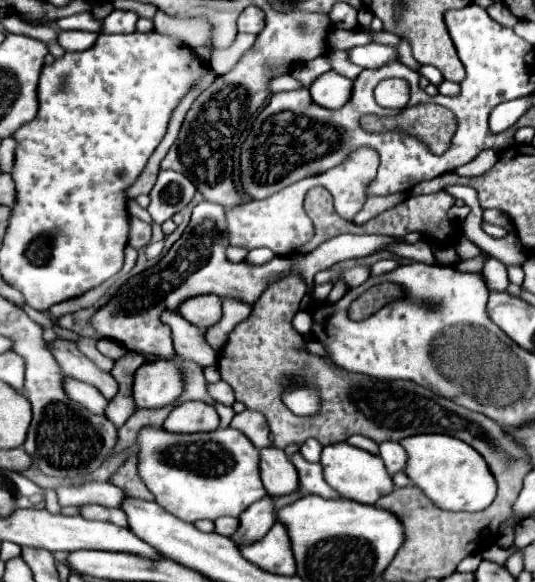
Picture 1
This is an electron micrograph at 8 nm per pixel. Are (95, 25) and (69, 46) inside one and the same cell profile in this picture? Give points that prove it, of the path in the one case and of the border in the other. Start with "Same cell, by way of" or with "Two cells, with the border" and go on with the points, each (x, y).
Two cells, with the border (59, 31), (81, 30), (93, 32), (97, 35)

